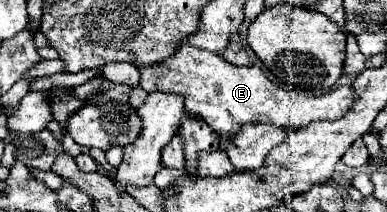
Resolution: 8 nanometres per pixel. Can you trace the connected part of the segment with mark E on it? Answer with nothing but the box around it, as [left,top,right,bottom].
[139,44,353,134]

